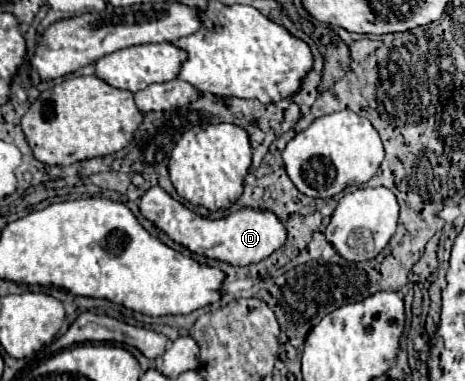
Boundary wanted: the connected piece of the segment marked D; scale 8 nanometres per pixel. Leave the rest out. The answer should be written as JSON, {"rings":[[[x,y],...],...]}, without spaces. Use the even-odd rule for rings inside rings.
{"rings":[[[160,186],[148,188],[142,194],[138,208],[146,220],[154,222],[154,226],[160,228],[162,232],[166,232],[170,236],[170,240],[174,240],[176,244],[188,248],[194,254],[200,254],[200,256],[206,256],[212,260],[222,260],[232,266],[248,266],[248,264],[260,262],[286,242],[286,228],[278,220],[278,216],[272,212],[242,208],[242,210],[238,210],[230,216],[224,216],[220,220],[210,220],[210,218],[202,218],[202,216],[194,214],[184,204],[176,202]]]}

